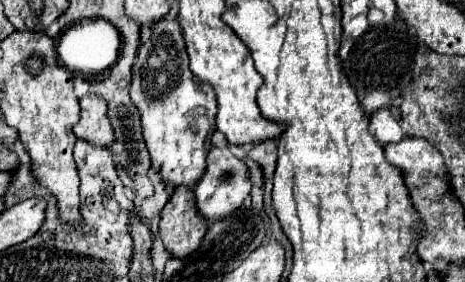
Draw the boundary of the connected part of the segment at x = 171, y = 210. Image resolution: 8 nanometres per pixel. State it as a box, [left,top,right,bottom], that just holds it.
[160,186,208,256]

